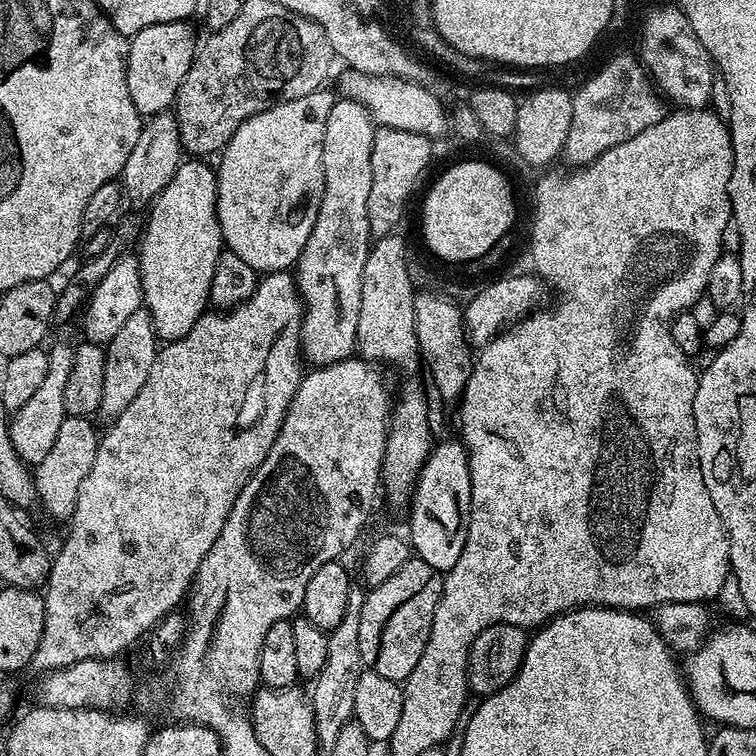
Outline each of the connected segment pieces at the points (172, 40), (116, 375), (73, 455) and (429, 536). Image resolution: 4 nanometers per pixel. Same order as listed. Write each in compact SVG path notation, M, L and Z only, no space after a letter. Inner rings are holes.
M188 20L162 22L158 26L146 26L146 30L138 30L138 34L130 37L126 86L130 86L130 98L141 117L157 116L175 105L178 86L182 86L182 78L186 78L198 47L198 36L196 40L190 25Z
M141 306L134 310L134 314L130 314L130 319L122 325L122 330L118 330L118 334L114 334L114 338L104 348L102 400L99 411L101 417L115 418L122 414L122 410L126 410L126 406L130 406L130 402L134 402L134 398L138 398L138 390L142 390L142 386L146 386L146 378L150 378L157 351L158 337L152 318L148 309Z
M65 415L62 430L58 430L58 438L54 438L54 446L40 464L35 465L36 498L39 507L44 507L48 516L67 522L74 514L74 506L78 502L78 486L82 486L82 478L90 474L90 466L94 466L94 454L100 445L100 436L93 421L87 416Z
M459 439L444 440L441 444L439 441L416 478L410 507L407 509L409 512L406 536L415 559L426 562L426 566L434 566L434 570L441 574L448 573L454 562L458 562L462 546L466 546L471 505L468 449Z

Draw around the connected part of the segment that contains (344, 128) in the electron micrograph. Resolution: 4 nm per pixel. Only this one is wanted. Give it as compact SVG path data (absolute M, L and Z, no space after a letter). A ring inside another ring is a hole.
M347 98L337 99L336 105L330 110L330 118L326 118L326 134L322 138L322 166L326 174L326 186L322 194L322 206L318 206L318 218L314 222L314 230L310 230L310 238L306 238L306 246L302 254L297 258L294 265L294 275L296 277L296 289L300 292L300 299L304 302L304 321L300 327L300 350L305 361L309 360L309 365L319 366L321 364L333 364L339 360L349 359L357 351L356 335L358 334L358 310L362 306L362 266L366 266L366 258L370 241L373 239L370 230L370 218L368 217L368 199L370 198L370 150L374 150L374 134L377 125L372 119L372 115L358 102Z

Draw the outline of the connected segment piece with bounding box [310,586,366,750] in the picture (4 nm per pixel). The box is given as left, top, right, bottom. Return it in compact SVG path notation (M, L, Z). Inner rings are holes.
M353 586L350 590L346 614L342 618L342 622L338 622L338 626L328 632L326 664L322 666L322 670L310 684L316 743L324 750L334 746L338 733L342 731L342 726L346 726L353 719L354 689L358 687L358 678L362 671L360 651L358 650L358 618L362 614L365 595L363 587Z

